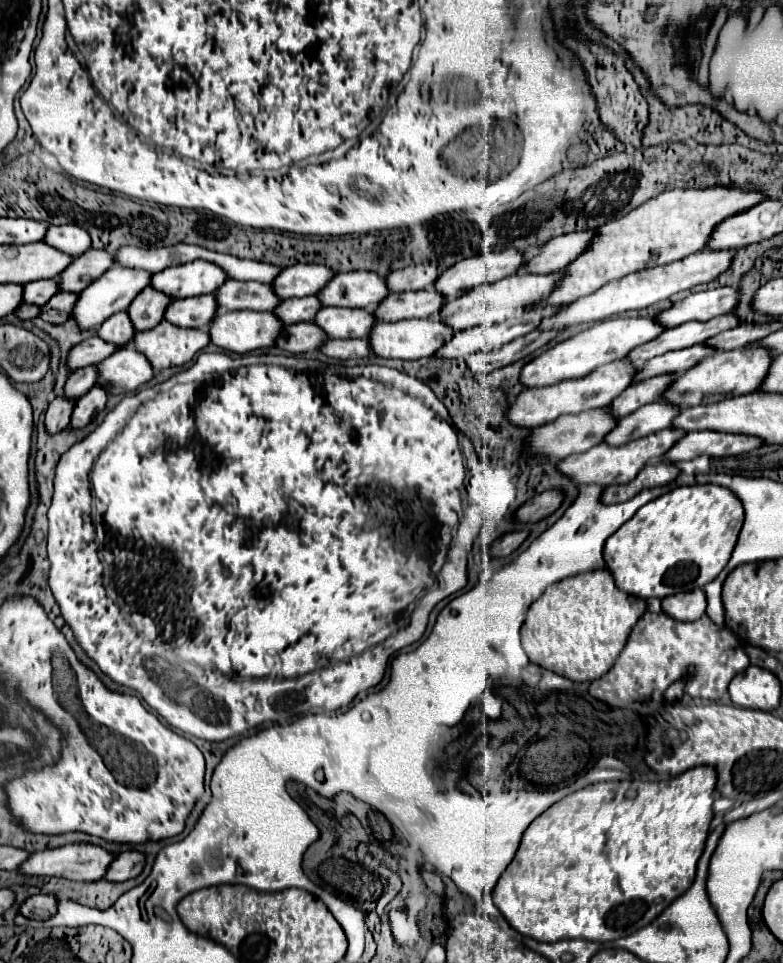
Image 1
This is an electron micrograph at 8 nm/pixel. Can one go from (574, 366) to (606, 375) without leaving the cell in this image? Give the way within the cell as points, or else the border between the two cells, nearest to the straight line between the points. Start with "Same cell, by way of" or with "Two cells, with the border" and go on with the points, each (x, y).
Two cells, with the border (524, 388), (542, 388), (561, 383), (563, 380), (581, 379), (583, 376), (588, 376), (595, 368), (613, 363), (615, 360), (626, 359)

